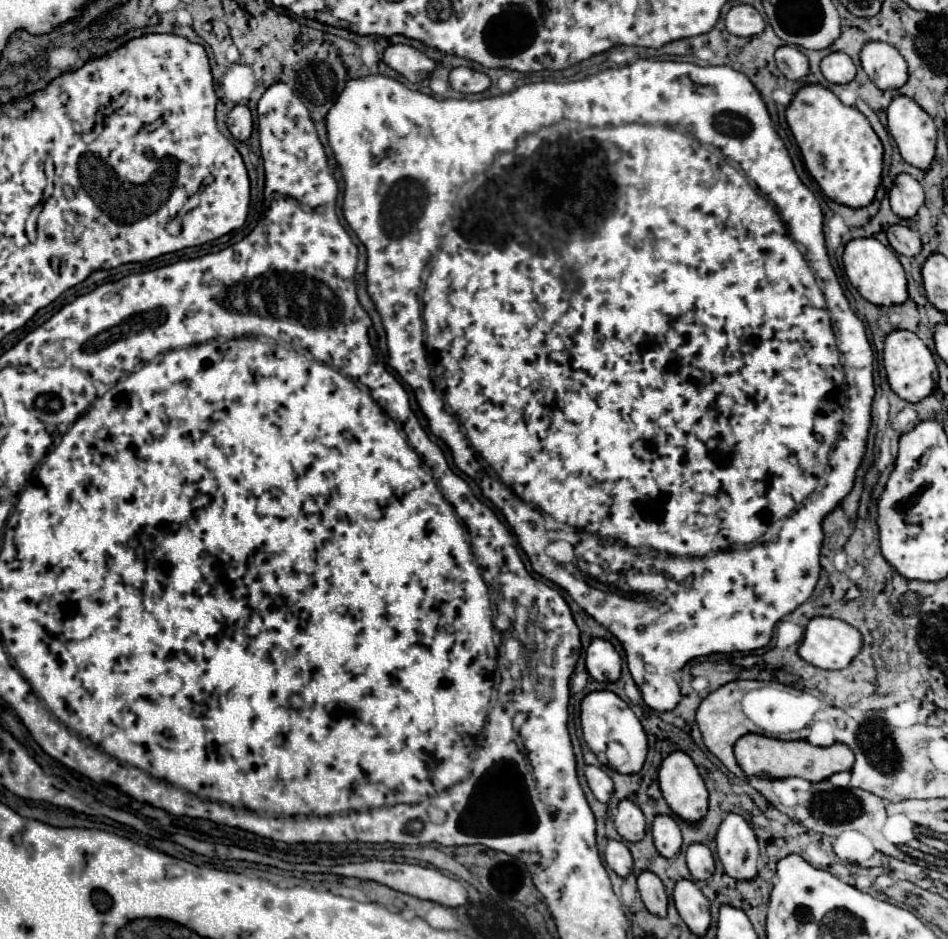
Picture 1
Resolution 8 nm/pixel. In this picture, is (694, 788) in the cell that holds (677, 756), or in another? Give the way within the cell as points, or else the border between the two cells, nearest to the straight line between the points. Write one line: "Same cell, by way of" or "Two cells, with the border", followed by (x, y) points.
Same cell, by way of (689, 771)

